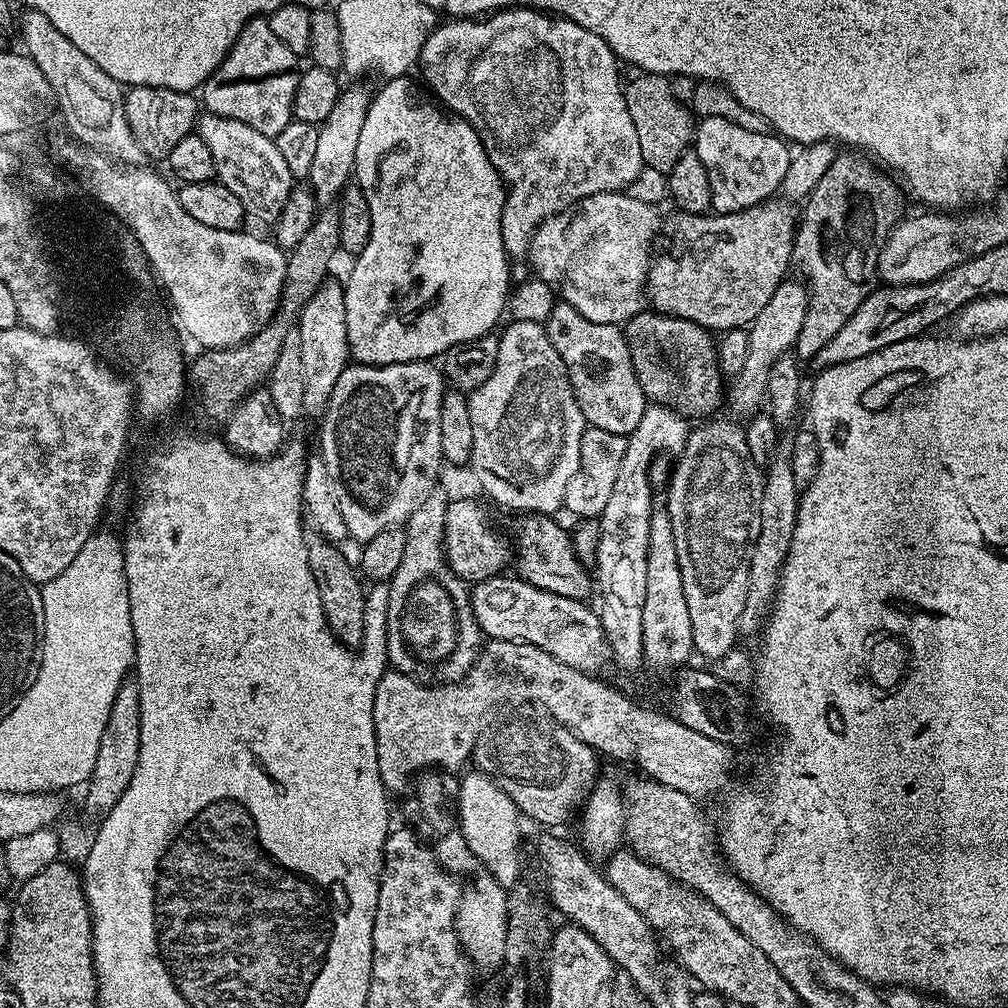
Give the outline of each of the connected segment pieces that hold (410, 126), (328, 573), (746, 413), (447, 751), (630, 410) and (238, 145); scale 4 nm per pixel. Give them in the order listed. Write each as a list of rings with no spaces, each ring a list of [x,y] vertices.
[[[402,75],[383,81],[384,85],[369,99],[366,122],[362,122],[362,135],[358,138],[354,180],[364,191],[364,197],[370,206],[370,238],[364,249],[353,259],[356,261],[352,264],[352,273],[344,284],[348,351],[357,364],[409,364],[415,360],[428,362],[433,358],[443,357],[450,346],[489,335],[495,329],[492,327],[499,322],[500,315],[505,315],[510,295],[510,257],[502,242],[502,210],[506,191],[504,182],[490,162],[476,131],[461,116],[449,114],[439,103],[431,99],[428,101],[410,79],[407,75]]]
[[[305,531],[306,558],[310,562],[310,574],[314,574],[314,586],[318,586],[318,598],[322,598],[322,614],[340,643],[356,650],[365,643],[364,636],[364,588],[357,569],[339,552],[333,541],[321,532]]]
[[[786,278],[778,286],[778,290],[770,298],[770,302],[762,308],[758,318],[749,324],[746,354],[742,368],[738,372],[736,382],[729,385],[726,392],[726,410],[735,421],[744,422],[761,409],[761,402],[767,397],[769,376],[773,363],[779,356],[789,351],[796,343],[798,331],[802,328],[802,321],[808,309],[809,289]]]
[[[393,668],[385,671],[380,677],[375,690],[372,721],[378,754],[378,774],[389,793],[404,792],[407,788],[409,791],[417,773],[429,766],[438,766],[434,764],[441,764],[444,768],[463,769],[465,767],[463,764],[469,763],[475,746],[472,726],[477,723],[478,718],[475,710],[462,708],[464,702],[462,694],[464,692],[454,689],[453,685],[428,685]]]
[[[563,302],[553,303],[546,327],[550,342],[568,371],[572,393],[582,410],[585,425],[610,430],[610,434],[619,436],[631,434],[646,415],[646,397],[642,386],[638,386],[623,331],[614,324],[590,322],[590,318],[582,318],[574,306]]]
[[[209,112],[201,113],[197,119],[196,134],[213,155],[215,179],[237,195],[245,215],[268,224],[275,223],[294,187],[294,177],[287,169],[275,139],[237,119],[221,118]]]

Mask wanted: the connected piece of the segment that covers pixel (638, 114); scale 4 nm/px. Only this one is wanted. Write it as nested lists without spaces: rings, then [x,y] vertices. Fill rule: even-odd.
[[[653,72],[636,74],[632,81],[624,84],[626,110],[634,122],[638,133],[638,146],[642,146],[642,158],[649,169],[666,174],[678,162],[684,152],[689,151],[694,140],[694,119],[688,113],[689,105],[674,98],[667,76]]]

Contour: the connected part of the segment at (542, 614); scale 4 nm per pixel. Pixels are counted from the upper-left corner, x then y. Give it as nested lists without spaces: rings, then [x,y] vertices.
[[[510,574],[491,576],[490,579],[477,581],[470,590],[472,609],[475,620],[480,626],[481,633],[489,639],[516,640],[526,642],[551,654],[564,665],[580,672],[594,674],[609,657],[610,649],[605,638],[604,627],[601,626],[599,613],[588,608],[585,601],[563,598],[540,587],[530,586],[525,580]]]

